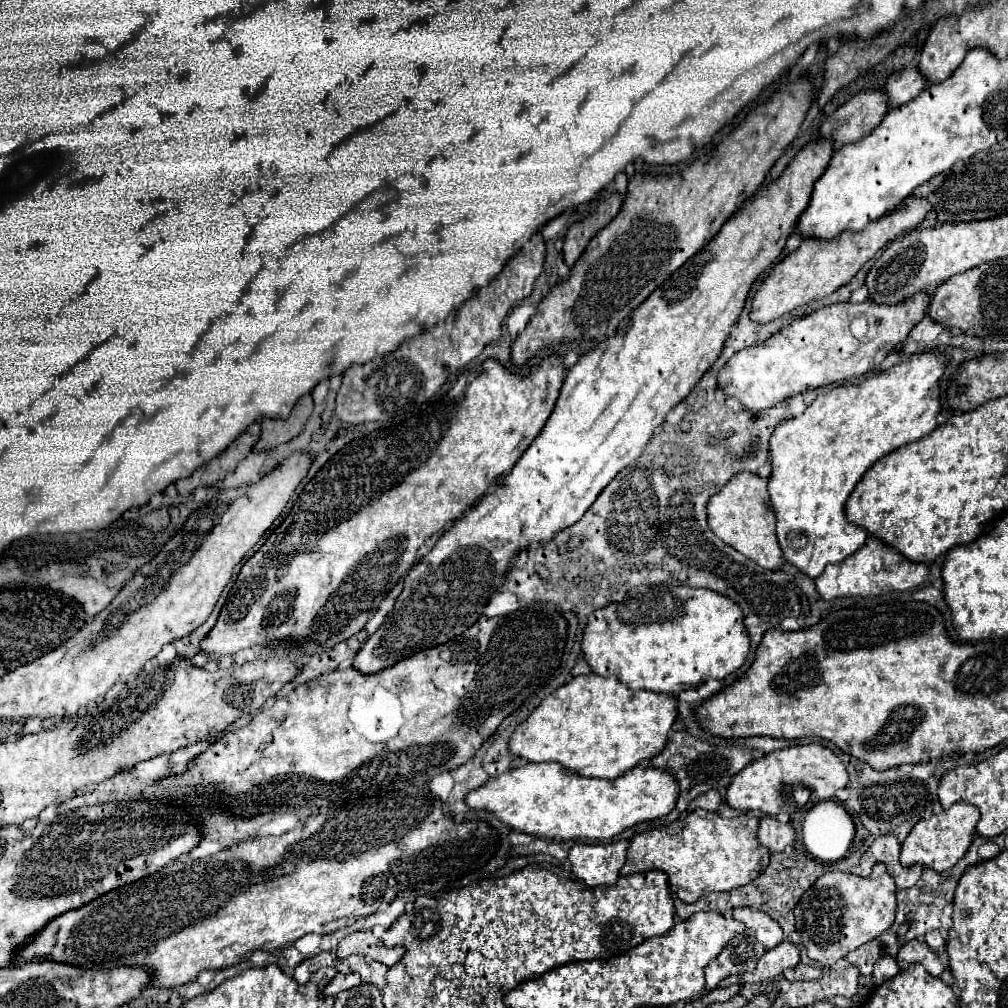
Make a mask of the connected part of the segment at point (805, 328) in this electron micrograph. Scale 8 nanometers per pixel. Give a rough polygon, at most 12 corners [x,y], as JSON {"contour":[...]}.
{"contour":[[929,295],[835,303],[737,351],[717,387],[763,411],[859,379]]}

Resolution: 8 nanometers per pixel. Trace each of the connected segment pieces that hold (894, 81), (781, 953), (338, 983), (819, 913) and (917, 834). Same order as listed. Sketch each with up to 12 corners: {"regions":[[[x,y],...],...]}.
{"regions":[[[917,67],[893,73],[883,87],[889,109],[915,99],[925,87]],[[793,943],[765,951],[751,981],[769,981],[799,963]],[[337,973],[325,987],[327,995],[337,995],[361,983],[359,973]],[[883,863],[829,871],[795,907],[809,959],[831,967],[895,921]],[[955,803],[921,819],[905,867],[951,869],[975,837],[979,809]]]}

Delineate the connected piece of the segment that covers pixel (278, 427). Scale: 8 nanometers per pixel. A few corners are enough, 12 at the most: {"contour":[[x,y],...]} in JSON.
{"contour":[[313,399],[297,401],[289,419],[265,417],[253,453],[267,453],[297,437],[311,413]]}

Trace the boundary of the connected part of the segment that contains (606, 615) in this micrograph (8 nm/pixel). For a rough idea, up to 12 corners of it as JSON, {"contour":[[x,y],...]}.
{"contour":[[635,587],[587,617],[591,673],[677,695],[749,653],[711,589]]}

